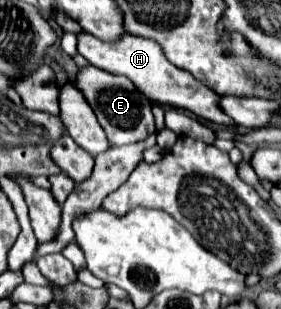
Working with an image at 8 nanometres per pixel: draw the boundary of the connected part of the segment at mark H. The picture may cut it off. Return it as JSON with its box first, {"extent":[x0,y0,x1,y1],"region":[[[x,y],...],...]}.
{"extent":[77,31,233,123],"region":[[[81,31],[77,35],[77,49],[79,53],[95,67],[115,73],[115,75],[123,75],[129,81],[133,81],[133,85],[137,89],[141,89],[151,101],[159,101],[165,107],[177,107],[177,109],[187,109],[191,113],[195,113],[197,117],[203,117],[207,121],[213,123],[233,123],[217,105],[219,97],[217,93],[211,93],[211,89],[207,89],[205,85],[199,85],[199,81],[195,81],[195,77],[191,77],[191,73],[183,71],[183,69],[175,69],[167,57],[163,55],[161,47],[151,41],[151,39],[143,39],[143,37],[133,37],[123,33],[125,37],[119,37],[119,41],[99,41],[97,37],[91,37],[87,31]]]}

